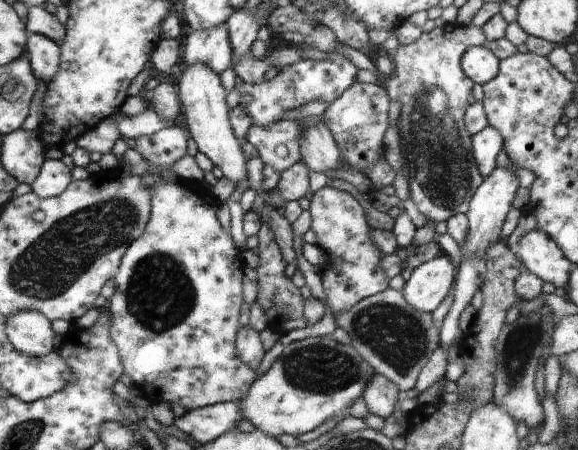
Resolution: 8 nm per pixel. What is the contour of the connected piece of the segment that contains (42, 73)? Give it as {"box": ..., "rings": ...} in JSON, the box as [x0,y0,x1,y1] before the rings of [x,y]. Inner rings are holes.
{"box":[26,32,60,85],"rings":[[[29,32],[26,55],[29,57],[34,77],[48,85],[60,65],[59,45],[45,35]]]}

